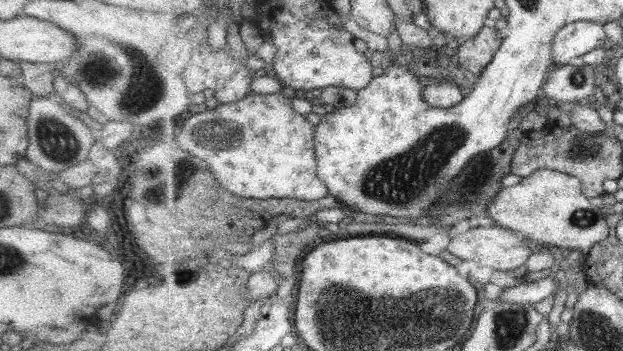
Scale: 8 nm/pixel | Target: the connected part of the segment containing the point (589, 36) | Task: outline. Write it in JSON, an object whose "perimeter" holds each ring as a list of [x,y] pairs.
{"perimeter":[[[580,21],[569,24],[555,38],[553,55],[556,64],[569,64],[583,55],[599,49],[605,45],[607,33],[603,24],[592,21]]]}

